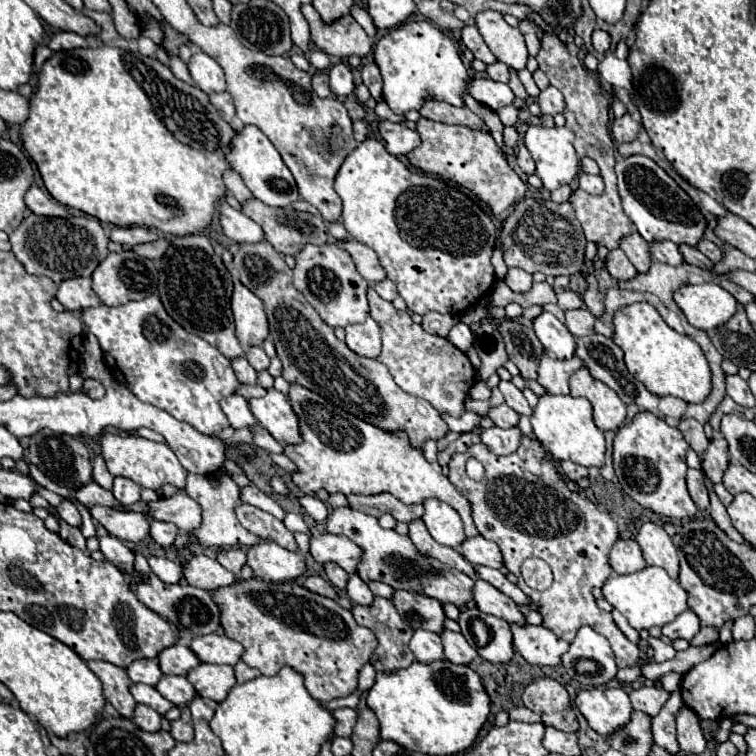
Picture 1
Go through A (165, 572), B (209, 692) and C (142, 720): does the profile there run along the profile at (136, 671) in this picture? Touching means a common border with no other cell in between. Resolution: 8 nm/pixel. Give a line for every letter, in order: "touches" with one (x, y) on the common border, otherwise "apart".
A: apart
B: apart
C: apart

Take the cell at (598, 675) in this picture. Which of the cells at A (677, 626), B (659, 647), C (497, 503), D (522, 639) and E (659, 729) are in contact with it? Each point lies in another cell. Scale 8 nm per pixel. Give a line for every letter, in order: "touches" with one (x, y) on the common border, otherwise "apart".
A: apart
B: apart
C: touches (602, 635)
D: touches (562, 654)
E: apart

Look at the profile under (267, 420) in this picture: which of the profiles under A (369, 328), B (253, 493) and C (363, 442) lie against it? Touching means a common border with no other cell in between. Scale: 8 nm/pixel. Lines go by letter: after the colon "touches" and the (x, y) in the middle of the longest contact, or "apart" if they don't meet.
A: apart
B: apart
C: touches (297, 423)

